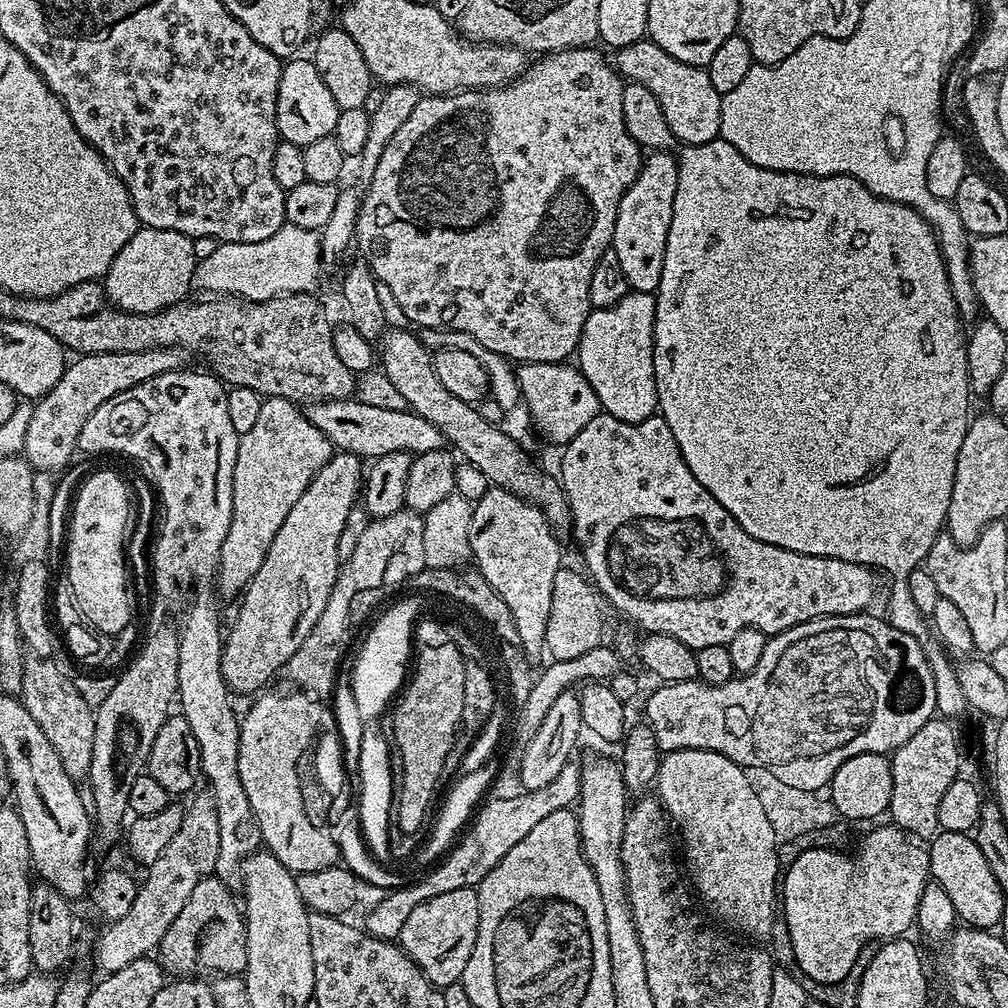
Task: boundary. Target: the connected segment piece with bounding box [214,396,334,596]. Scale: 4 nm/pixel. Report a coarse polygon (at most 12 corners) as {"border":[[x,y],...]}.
{"border":[[295,403],[240,437],[215,587],[243,593],[334,454]]}

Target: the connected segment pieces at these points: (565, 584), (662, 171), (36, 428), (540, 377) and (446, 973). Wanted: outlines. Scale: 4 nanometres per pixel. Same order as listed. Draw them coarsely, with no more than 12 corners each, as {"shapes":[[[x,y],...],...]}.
{"shapes":[[[583,571],[554,574],[544,646],[579,658],[604,637],[602,597]],[[643,157],[610,251],[633,292],[655,293],[681,165]],[[183,348],[89,352],[35,401],[23,459],[67,469],[102,402],[185,367]],[[571,363],[516,368],[523,407],[552,444],[601,415]],[[476,889],[414,906],[398,943],[443,990],[463,981]]]}

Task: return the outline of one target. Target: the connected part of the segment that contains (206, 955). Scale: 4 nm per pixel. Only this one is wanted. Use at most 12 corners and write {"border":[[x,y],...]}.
{"border":[[203,876],[158,949],[169,977],[196,963],[238,976],[246,926],[233,889]]}

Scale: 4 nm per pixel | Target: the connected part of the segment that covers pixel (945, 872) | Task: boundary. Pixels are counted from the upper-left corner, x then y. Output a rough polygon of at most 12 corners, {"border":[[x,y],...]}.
{"border":[[940,832],[928,870],[957,917],[992,930],[1002,886],[967,832]]}

